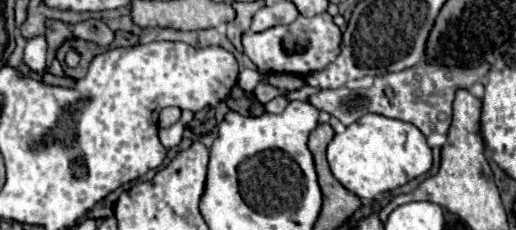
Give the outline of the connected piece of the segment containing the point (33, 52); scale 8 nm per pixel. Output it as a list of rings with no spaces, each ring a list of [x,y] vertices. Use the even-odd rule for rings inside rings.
[[[36,36],[32,40],[28,40],[26,50],[24,50],[24,60],[30,66],[30,70],[34,72],[42,72],[46,66],[46,50],[48,50],[48,42],[44,36]]]

